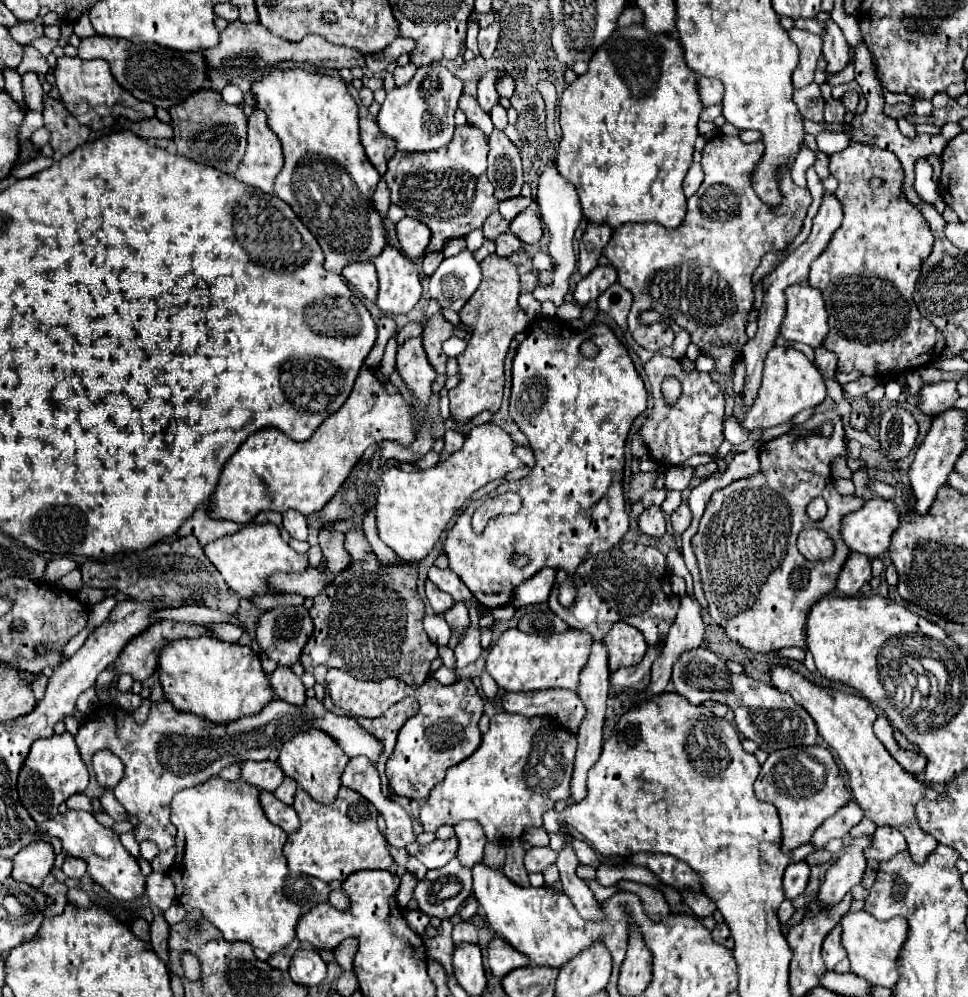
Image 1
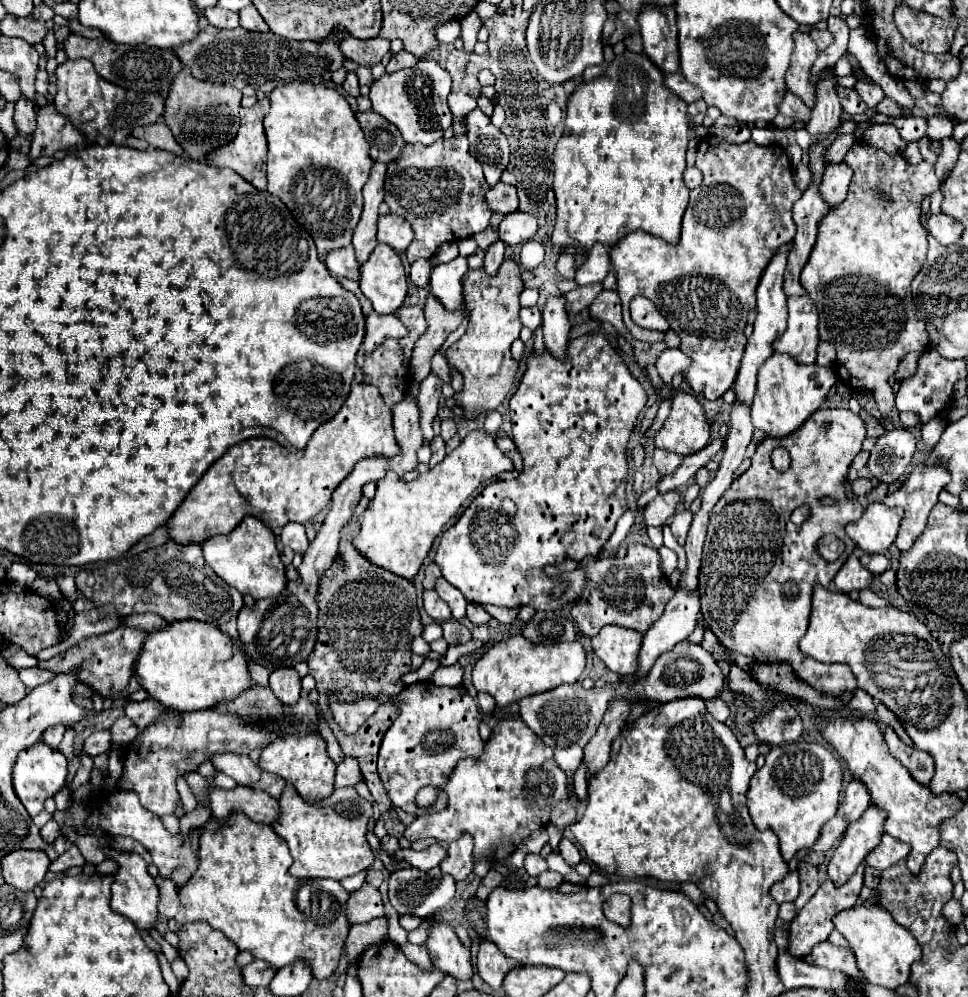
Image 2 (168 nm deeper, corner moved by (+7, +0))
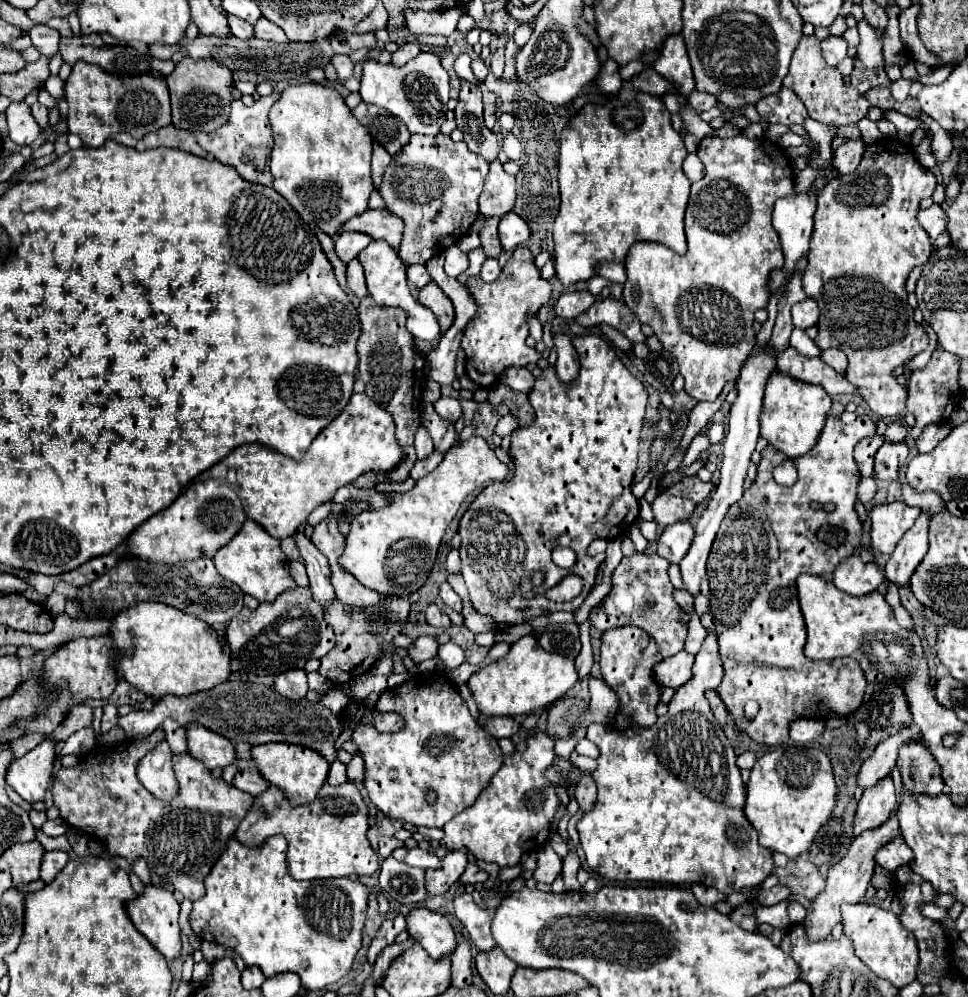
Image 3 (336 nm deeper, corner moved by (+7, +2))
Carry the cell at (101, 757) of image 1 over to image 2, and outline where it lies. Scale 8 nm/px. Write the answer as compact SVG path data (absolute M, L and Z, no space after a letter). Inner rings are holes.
M94 730L86 740L84 740L84 746L82 750L94 758L98 756L100 752L106 752L110 748L110 732L108 730Z

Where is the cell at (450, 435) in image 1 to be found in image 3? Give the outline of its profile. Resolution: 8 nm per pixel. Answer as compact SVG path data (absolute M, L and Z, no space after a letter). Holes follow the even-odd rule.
M440 396L436 402L434 402L434 408L436 412L450 420L450 422L456 422L460 416L462 416L462 408L460 408L460 400L458 398L450 398L450 396Z

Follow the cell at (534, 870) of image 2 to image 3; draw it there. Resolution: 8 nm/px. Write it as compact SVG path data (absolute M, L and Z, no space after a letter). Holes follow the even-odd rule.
M544 846L538 852L538 868L534 870L534 878L544 884L552 884L562 872L562 858L550 848Z

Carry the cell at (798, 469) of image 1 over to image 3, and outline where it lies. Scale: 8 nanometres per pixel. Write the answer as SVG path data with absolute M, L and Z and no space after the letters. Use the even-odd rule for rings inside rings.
M860 414L852 424L842 424L840 418L828 416L826 426L824 426L824 430L822 430L822 434L820 434L820 440L818 440L816 448L810 450L808 454L792 460L792 462L796 464L796 468L798 468L798 482L796 482L794 486L790 486L790 488L784 488L784 486L776 484L774 478L772 478L772 470L786 460L786 454L780 454L778 450L774 450L772 446L768 446L768 448L762 452L762 460L760 460L760 464L758 464L758 478L754 480L754 484L752 484L748 490L744 490L742 500L740 500L738 504L730 506L730 510L728 510L728 514L724 516L724 522L722 522L722 526L720 526L720 532L718 532L716 540L714 540L714 546L712 546L712 552L710 552L710 558L708 558L710 612L712 612L712 616L714 616L714 628L716 628L716 634L718 634L720 658L722 658L722 666L724 666L724 678L722 678L720 686L716 688L716 692L718 692L718 696L722 698L722 702L726 704L726 708L728 708L730 716L734 718L736 726L738 726L742 732L746 732L746 734L748 734L754 742L758 742L758 744L780 746L780 744L788 742L788 730L790 730L790 724L792 724L796 718L820 718L820 720L824 720L824 718L828 718L830 714L834 714L834 716L850 716L850 714L856 712L856 708L858 708L860 702L862 702L864 688L866 688L866 678L864 678L864 672L860 670L860 664L858 664L854 658L836 658L836 660L832 660L832 662L816 662L816 660L810 660L810 658L804 656L806 630L804 630L804 618L802 618L800 606L798 606L796 578L800 576L802 570L816 570L816 574L832 574L832 572L836 570L838 562L840 562L840 560L846 560L848 556L852 556L854 550L860 546L862 524L860 524L858 514L856 514L856 510L854 510L854 504L856 504L856 486L858 486L858 482L860 482L860 472L858 472L858 466L856 466L856 462L854 462L854 458L852 458L852 452L854 452L854 446L856 446L862 438L874 436L874 434L876 434L876 424L874 424L874 422L870 420L870 416L866 416L866 414ZM826 504L832 504L834 510L832 510L832 512L826 512L826 510L824 510ZM822 524L844 526L844 528L848 530L848 540L846 540L846 544L836 550L836 548L830 548L830 546L818 542L818 540L816 540L816 530L818 530ZM748 700L756 700L756 702L760 704L760 712L758 712L758 716L756 716L752 722L744 720L744 704L746 704Z

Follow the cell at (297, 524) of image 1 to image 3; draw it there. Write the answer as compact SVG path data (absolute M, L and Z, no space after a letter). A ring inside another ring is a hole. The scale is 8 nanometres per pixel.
M296 532L294 538L298 542L300 556L304 558L304 564L306 564L306 570L308 570L310 590L312 590L314 598L320 602L320 606L326 610L336 600L336 594L332 590L332 584L330 584L328 560L302 532Z

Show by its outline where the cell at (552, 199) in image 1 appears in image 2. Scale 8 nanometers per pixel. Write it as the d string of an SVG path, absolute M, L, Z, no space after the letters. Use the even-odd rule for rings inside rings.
M564 294L548 296L542 310L542 330L544 330L544 344L554 356L564 356L568 346L568 332L570 320L564 304Z

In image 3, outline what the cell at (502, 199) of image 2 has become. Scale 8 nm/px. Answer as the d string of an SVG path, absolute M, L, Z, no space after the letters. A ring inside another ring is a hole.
M500 160L490 164L490 172L484 178L484 190L480 194L478 206L484 216L498 218L514 208L514 176L510 176L502 168Z

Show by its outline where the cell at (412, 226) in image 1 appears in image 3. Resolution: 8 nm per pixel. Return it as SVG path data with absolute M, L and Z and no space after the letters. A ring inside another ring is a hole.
M368 208L364 214L350 218L340 228L340 232L346 232L346 230L366 232L374 240L386 240L392 248L398 248L400 238L402 238L402 230L404 230L404 222L400 222L400 218L394 216L392 212L388 212L386 208L382 208L382 210Z

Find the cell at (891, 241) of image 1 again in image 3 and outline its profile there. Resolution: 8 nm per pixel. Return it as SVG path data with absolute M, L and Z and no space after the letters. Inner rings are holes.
M884 138L884 140L878 140L876 144L870 144L860 166L856 168L854 176L852 174L844 174L844 176L838 176L838 178L832 178L828 180L828 186L824 186L824 190L820 190L818 194L818 208L816 208L816 214L814 214L814 232L812 232L812 238L810 238L810 250L808 250L808 266L804 270L804 276L802 276L802 284L804 284L804 292L814 298L820 306L820 320L818 320L818 336L814 338L816 346L820 350L826 350L826 348L838 348L842 350L846 356L848 356L848 370L846 370L846 378L848 382L856 388L858 396L870 406L872 412L880 414L880 416L900 416L904 414L906 410L906 388L900 386L896 382L896 378L892 376L894 368L902 366L904 362L908 362L910 358L914 358L916 354L924 352L928 348L928 334L924 332L924 328L914 322L914 310L912 306L908 306L906 302L906 278L910 274L910 270L914 266L922 266L926 264L926 260L930 258L932 254L932 242L928 238L928 234L922 230L922 226L918 224L916 220L916 214L920 210L920 200L922 198L928 198L932 196L936 188L936 178L932 176L930 170L926 170L914 156L912 148L902 142L902 140L896 140L896 138Z

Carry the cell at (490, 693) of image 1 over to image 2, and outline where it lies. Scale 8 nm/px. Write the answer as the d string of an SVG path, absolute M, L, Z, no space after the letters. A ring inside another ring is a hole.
M478 692L476 700L478 700L478 706L480 706L480 710L482 710L482 712L486 712L486 714L490 714L490 712L494 710L494 706L496 706L494 698L492 698L488 692Z

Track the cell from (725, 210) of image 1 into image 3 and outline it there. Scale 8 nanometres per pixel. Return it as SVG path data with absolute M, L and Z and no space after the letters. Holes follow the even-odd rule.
M710 136L710 138L704 138L700 144L698 144L698 158L702 160L704 168L706 168L706 174L702 180L694 182L692 184L692 194L690 194L690 202L688 202L688 208L686 208L686 238L688 238L688 252L684 256L678 256L674 254L670 248L662 246L662 244L656 244L656 242L638 242L630 248L628 252L628 258L624 262L626 266L626 272L628 272L628 280L624 284L624 304L640 318L642 324L650 324L654 334L658 336L658 340L662 342L664 350L674 354L674 358L678 360L680 364L680 374L684 376L686 380L686 394L698 402L702 400L708 400L708 402L714 402L720 392L724 390L724 384L730 382L730 380L736 380L740 376L740 370L742 370L742 364L744 360L748 358L750 350L754 348L756 344L756 332L754 332L754 312L760 310L760 308L766 308L768 306L768 282L770 282L770 272L772 270L778 270L780 266L784 266L784 254L782 254L782 246L780 246L780 238L778 238L778 232L774 230L772 226L772 206L778 198L784 198L784 196L792 196L794 194L794 184L792 184L792 164L786 156L786 150L780 148L778 144L766 140L766 138L756 138L756 140L750 140L746 136L734 136L734 138L718 138L718 136Z

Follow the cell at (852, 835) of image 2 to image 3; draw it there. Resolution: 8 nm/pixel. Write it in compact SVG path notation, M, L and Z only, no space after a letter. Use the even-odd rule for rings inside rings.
M888 774L876 786L864 790L854 818L854 836L858 836L862 830L872 830L876 826L882 826L894 808L896 808L894 784Z

